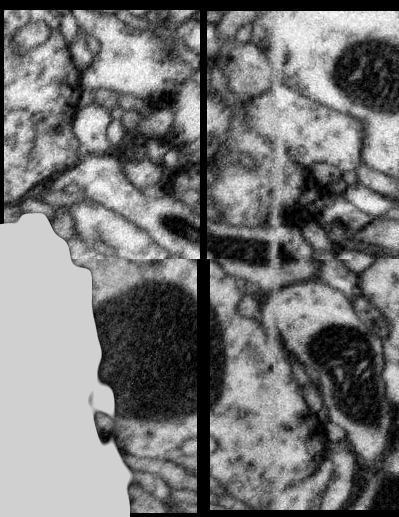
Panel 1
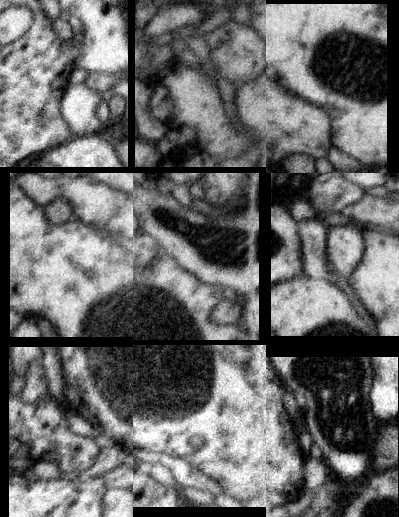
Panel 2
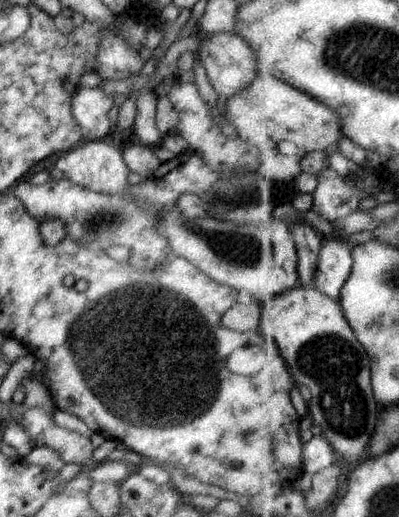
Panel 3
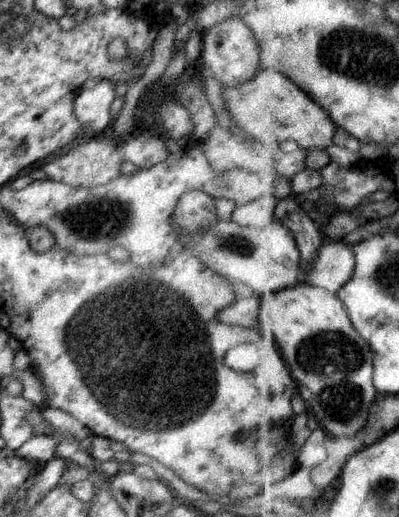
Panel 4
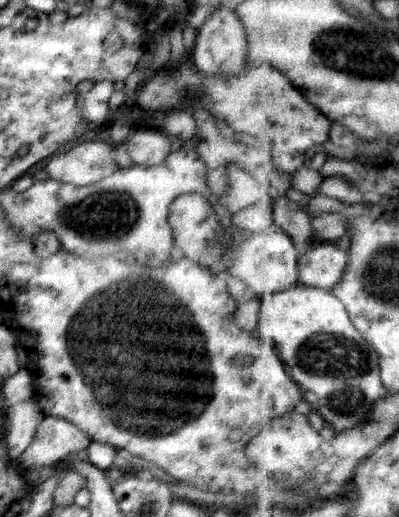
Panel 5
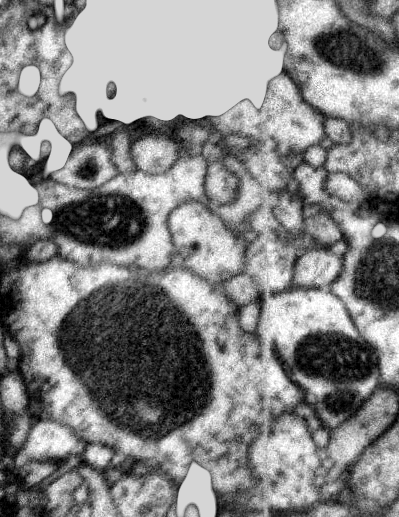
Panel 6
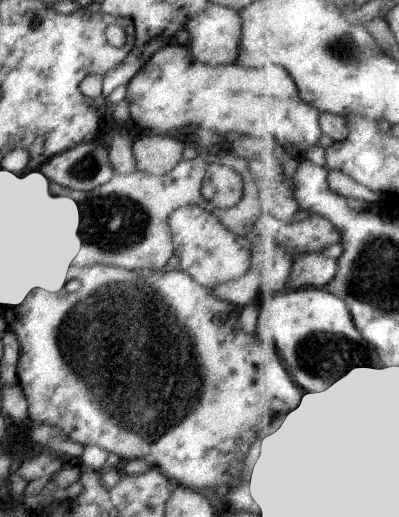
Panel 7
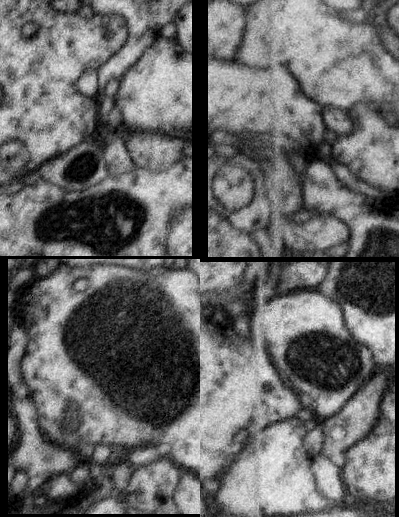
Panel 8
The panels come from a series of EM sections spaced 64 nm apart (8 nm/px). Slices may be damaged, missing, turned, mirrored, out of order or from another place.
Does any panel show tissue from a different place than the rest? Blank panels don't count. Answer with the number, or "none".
none

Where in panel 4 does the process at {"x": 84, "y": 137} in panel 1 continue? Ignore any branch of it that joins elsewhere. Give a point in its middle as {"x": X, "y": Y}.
{"x": 93, "y": 105}

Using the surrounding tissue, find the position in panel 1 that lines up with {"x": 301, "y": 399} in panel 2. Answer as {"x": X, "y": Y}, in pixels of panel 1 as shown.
{"x": 314, "y": 376}

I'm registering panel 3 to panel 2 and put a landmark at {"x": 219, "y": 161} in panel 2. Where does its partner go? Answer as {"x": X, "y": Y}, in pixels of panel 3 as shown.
{"x": 216, "y": 167}

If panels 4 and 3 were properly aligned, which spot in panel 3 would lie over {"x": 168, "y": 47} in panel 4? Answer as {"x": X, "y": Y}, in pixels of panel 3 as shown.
{"x": 165, "y": 53}

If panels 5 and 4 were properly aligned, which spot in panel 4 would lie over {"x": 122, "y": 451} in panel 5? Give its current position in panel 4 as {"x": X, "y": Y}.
{"x": 119, "y": 445}

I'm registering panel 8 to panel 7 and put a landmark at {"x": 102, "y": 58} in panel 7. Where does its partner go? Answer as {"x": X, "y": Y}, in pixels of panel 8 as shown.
{"x": 96, "y": 57}

